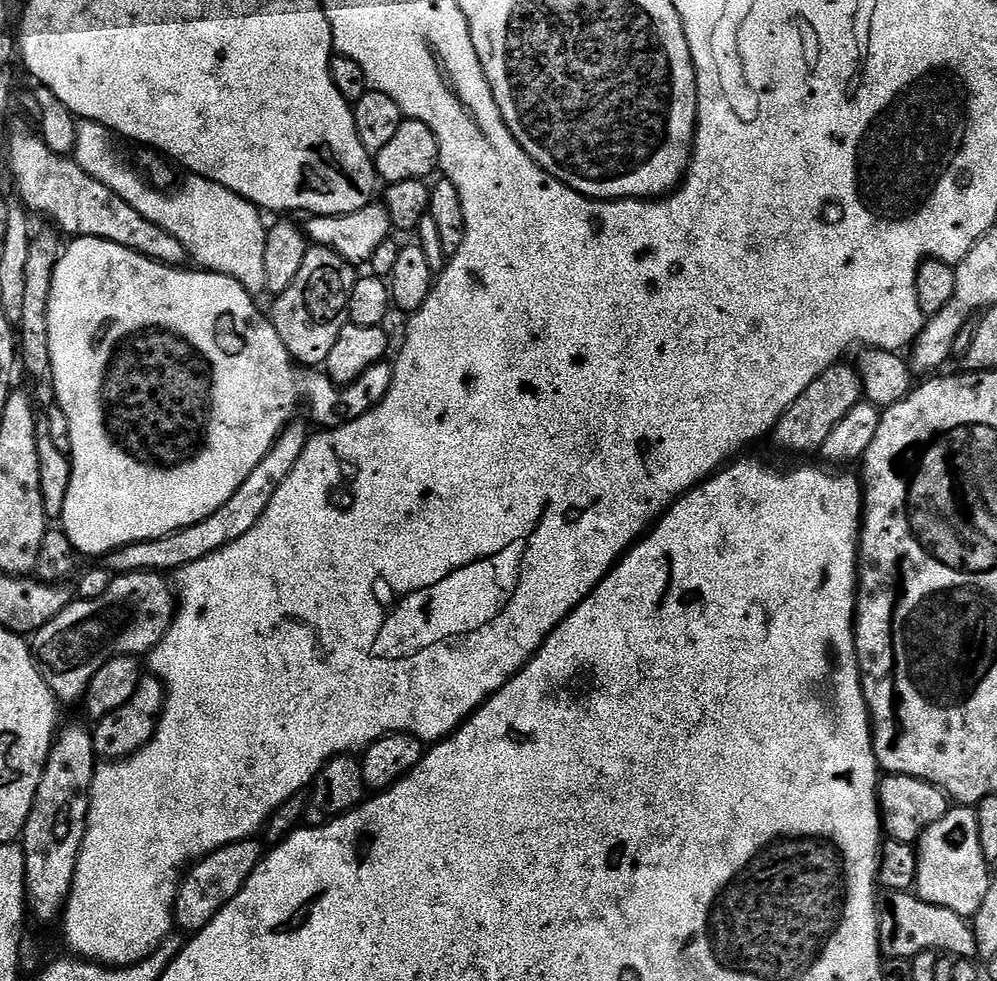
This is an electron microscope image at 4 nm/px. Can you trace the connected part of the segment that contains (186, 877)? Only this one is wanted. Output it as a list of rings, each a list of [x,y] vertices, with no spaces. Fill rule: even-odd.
[[[249,838],[222,846],[209,856],[195,861],[185,871],[176,895],[175,927],[184,934],[201,932],[236,897],[238,890],[246,886],[250,874],[254,874],[265,855],[265,845],[259,839]]]

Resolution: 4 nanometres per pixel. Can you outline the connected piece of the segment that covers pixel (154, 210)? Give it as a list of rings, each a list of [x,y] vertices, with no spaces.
[[[77,119],[72,141],[72,156],[76,165],[86,170],[90,178],[102,182],[102,186],[110,186],[110,190],[114,190],[122,202],[134,206],[134,210],[138,210],[146,222],[154,222],[154,226],[162,226],[166,234],[178,238],[178,242],[182,242],[188,251],[191,263],[196,263],[193,265],[206,272],[234,278],[234,282],[241,284],[253,298],[265,295],[268,228],[261,209],[246,198],[226,190],[226,186],[218,186],[218,182],[210,182],[201,176],[189,175],[188,181],[184,185],[181,183],[171,194],[154,188],[133,165],[132,169],[116,153],[111,139],[113,137],[108,129],[98,122]]]

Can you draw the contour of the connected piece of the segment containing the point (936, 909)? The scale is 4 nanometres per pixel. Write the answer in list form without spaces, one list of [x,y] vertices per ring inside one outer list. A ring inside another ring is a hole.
[[[888,892],[888,905],[879,909],[880,950],[887,959],[911,961],[923,952],[951,954],[956,958],[976,956],[974,930],[965,917],[942,906],[934,906],[912,892]]]

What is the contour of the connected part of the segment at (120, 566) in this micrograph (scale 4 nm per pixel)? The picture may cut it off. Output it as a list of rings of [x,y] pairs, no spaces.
[[[299,422],[289,424],[280,433],[274,446],[266,454],[266,458],[262,458],[262,462],[258,462],[258,466],[254,466],[254,470],[250,470],[250,478],[246,478],[246,482],[242,482],[242,486],[238,486],[238,490],[234,490],[230,502],[226,502],[221,508],[214,510],[214,514],[210,514],[210,518],[206,518],[194,526],[186,526],[174,534],[163,536],[157,540],[127,544],[114,549],[106,557],[108,571],[113,574],[125,572],[174,574],[182,566],[190,566],[190,562],[198,562],[202,558],[222,550],[222,546],[230,546],[230,542],[238,542],[238,538],[250,534],[250,530],[254,530],[255,524],[258,523],[258,518],[262,518],[262,514],[266,514],[266,506],[270,506],[270,498],[274,498],[274,494],[278,494],[278,486],[282,486],[282,482],[286,482],[286,474],[290,474],[290,470],[294,470],[294,462],[298,462],[298,458],[302,458],[302,450],[306,446],[309,435],[310,429],[306,425],[299,424]]]

